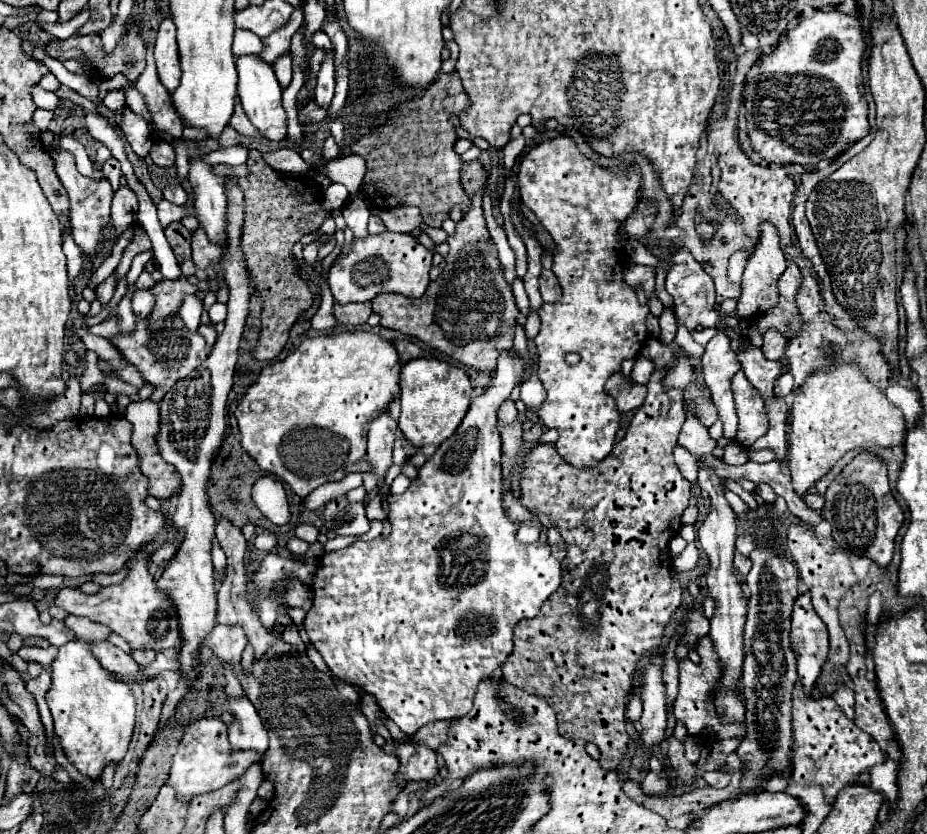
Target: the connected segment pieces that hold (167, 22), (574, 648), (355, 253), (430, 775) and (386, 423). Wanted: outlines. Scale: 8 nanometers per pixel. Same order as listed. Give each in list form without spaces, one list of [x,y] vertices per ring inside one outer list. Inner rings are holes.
[[[164,19],[160,23],[154,47],[158,77],[168,91],[174,91],[180,83],[180,57],[176,43],[176,25],[172,19]]]
[[[660,371],[652,373],[644,405],[626,429],[624,447],[636,449],[612,449],[596,467],[578,469],[564,461],[552,443],[543,443],[528,453],[520,483],[520,503],[546,515],[566,541],[564,577],[560,589],[544,603],[538,617],[516,625],[514,651],[502,665],[500,681],[518,685],[526,693],[548,701],[558,717],[560,733],[568,739],[596,743],[604,767],[610,767],[610,741],[620,741],[620,731],[626,731],[624,715],[636,691],[632,685],[636,665],[646,653],[662,645],[666,623],[680,607],[682,595],[680,583],[672,577],[668,543],[680,531],[680,515],[688,507],[692,483],[682,477],[672,455],[684,425],[682,391],[666,391],[660,383],[662,375]]]
[[[384,231],[380,235],[366,235],[354,241],[348,255],[344,255],[328,271],[328,285],[338,303],[372,301],[378,293],[402,293],[406,297],[422,297],[430,279],[432,253],[410,235]]]
[[[400,745],[398,747],[398,757],[400,757],[400,777],[410,783],[410,781],[432,781],[438,775],[438,765],[436,765],[436,751],[422,747],[422,745]]]
[[[388,411],[370,423],[368,453],[366,453],[366,461],[368,461],[370,469],[362,471],[362,481],[364,481],[362,485],[366,487],[368,493],[378,487],[380,479],[384,479],[386,471],[392,465],[396,429],[398,429],[398,423],[388,415]]]

